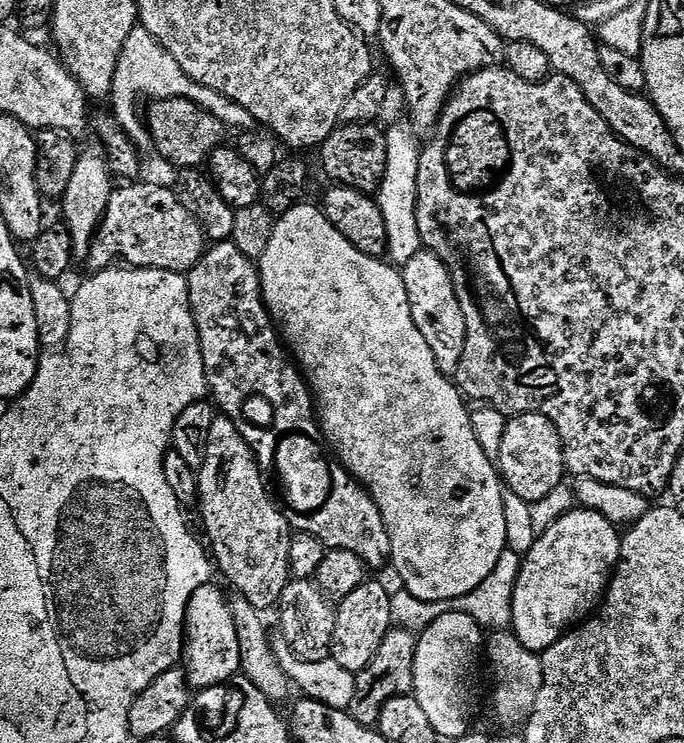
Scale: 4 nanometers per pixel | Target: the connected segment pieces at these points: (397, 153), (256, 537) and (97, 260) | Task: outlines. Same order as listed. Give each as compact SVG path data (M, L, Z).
M411 123L396 124L386 132L386 170L378 189L378 203L382 210L382 218L386 218L386 232L388 234L387 255L397 265L403 266L410 262L410 258L417 256L422 250L418 218L416 217L416 201L418 199L418 166L420 165L421 141Z
M220 414L210 428L208 453L204 465L198 469L200 512L204 515L205 526L208 527L208 538L212 542L210 552L219 571L221 568L228 575L229 582L236 587L235 591L246 597L254 607L261 610L275 609L279 605L280 595L284 593L284 587L290 583L288 563L294 529L289 517L284 517L283 510L272 501L272 496L264 485L264 476L260 473L260 464L239 427L241 425L231 415Z
M132 182L129 183L132 184L129 188L117 187L113 191L100 229L96 231L96 239L92 242L90 261L92 260L93 269L99 270L123 262L134 268L158 268L187 273L202 259L206 251L206 237L200 219L192 213L192 209L175 191L172 193L170 189L163 188L160 184L136 183L140 182Z

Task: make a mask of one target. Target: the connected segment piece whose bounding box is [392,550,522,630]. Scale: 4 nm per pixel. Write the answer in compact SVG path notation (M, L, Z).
M505 550L498 562L498 566L490 574L490 578L486 578L486 582L482 582L482 586L475 588L468 596L463 596L457 600L433 602L431 600L414 598L414 594L403 590L393 591L392 619L399 627L409 630L422 630L426 626L430 626L430 622L434 622L434 618L438 618L442 614L446 614L447 612L465 612L475 618L480 624L481 629L503 629L510 620L512 595L516 586L516 575L520 572L521 559L518 553Z

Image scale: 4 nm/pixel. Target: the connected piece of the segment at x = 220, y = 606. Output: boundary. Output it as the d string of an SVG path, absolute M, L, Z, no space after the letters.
M209 582L194 590L194 598L188 603L186 617L186 647L182 653L186 663L186 675L193 689L214 688L225 684L240 672L238 629L234 626L234 614L230 614L229 593L224 593Z

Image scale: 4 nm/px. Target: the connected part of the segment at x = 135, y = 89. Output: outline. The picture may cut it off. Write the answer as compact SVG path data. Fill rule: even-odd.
M137 26L130 34L130 38L126 38L120 50L110 105L112 104L114 108L117 120L115 123L140 150L144 150L144 147L149 147L150 144L150 133L145 117L141 113L140 116L136 113L136 103L143 96L149 96L149 101L152 102L174 98L189 100L202 110L219 116L229 129L241 128L239 131L244 134L251 133L257 127L256 119L250 114L250 110L246 110L246 106L238 106L238 102L226 98L221 92L215 92L212 88L204 88L202 92L202 86L196 80L192 80L186 74L186 70L182 70L182 66L178 66L175 58L148 31L142 26Z

